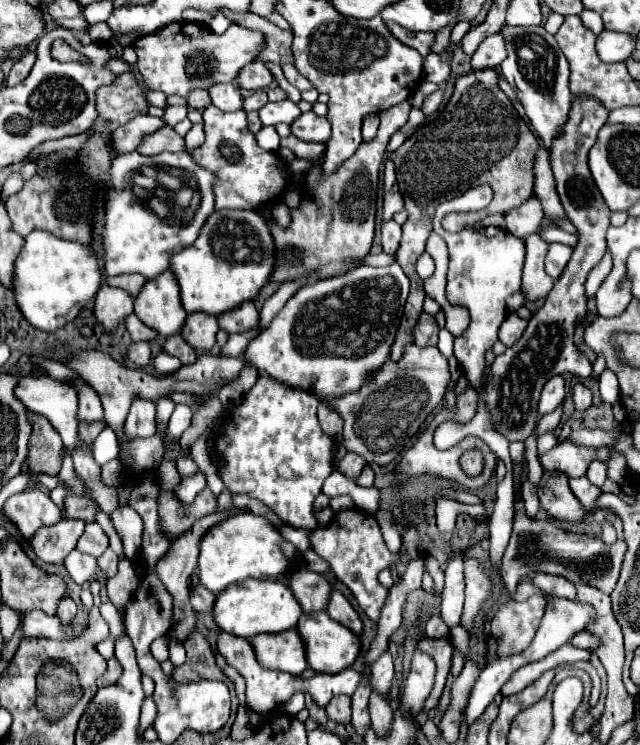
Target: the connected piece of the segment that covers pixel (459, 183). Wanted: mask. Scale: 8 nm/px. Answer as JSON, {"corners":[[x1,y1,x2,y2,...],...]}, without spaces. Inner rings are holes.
{"corners":[[482,69,458,77,454,83,454,93,444,111,436,119,416,129,396,151,386,155,396,165,398,187,404,197,406,211,410,213,408,221,402,225,402,241,396,251,396,261,412,281,404,315,390,347,392,361,398,361,406,343,412,343,410,329,422,313,426,293,424,283,416,273,416,261,424,253,426,239,432,233,432,217,438,203,452,199,452,195,458,195,468,187,490,183,496,195,488,211,482,211,482,215,508,213,532,197,532,161,536,149,538,137,528,129,512,101,498,87,498,73,494,69]]}

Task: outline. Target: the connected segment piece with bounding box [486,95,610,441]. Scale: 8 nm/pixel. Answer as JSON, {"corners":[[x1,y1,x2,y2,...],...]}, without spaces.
{"corners":[[576,95,570,109,570,119,566,123,566,131,558,139,554,139,552,151,552,171,556,179,558,197,566,211,566,217,578,229,578,243,574,253,564,269,564,273,554,283,548,293,544,305,532,315,524,335,502,355,494,359,488,369,486,379,486,401,492,415,494,425,508,441,524,441,532,429,536,427,538,417,538,399,540,391,556,373,574,373,580,379,590,377,592,365,586,355,578,351,572,343,572,335,576,325,586,317,586,297,584,297,584,281,594,265,598,265,606,253,606,229,610,227,610,209,606,207,602,195,594,187,590,179,590,171,586,167,586,155,594,145,598,129,606,123,608,109,590,95]]}

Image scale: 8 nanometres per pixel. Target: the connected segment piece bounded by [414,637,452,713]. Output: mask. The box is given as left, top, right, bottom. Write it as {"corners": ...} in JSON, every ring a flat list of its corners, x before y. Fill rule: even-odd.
{"corners":[[422,637,416,645,414,645,416,651,424,651,428,653,434,663,436,663,436,677,434,677,434,687,428,695,428,699,424,701,424,711,428,713,430,709,434,709,438,705,438,699,442,695,442,689,444,689,444,683,446,683,446,677,450,673,450,663,452,663,452,645,448,639,430,639,430,637]]}

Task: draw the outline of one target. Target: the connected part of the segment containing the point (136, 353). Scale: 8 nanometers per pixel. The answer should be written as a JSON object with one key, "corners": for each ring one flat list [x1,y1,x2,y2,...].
{"corners":[[138,341,138,343,132,343,128,349,126,349,126,357,128,361,136,363,136,365,148,365,150,363,150,343,146,341]]}

